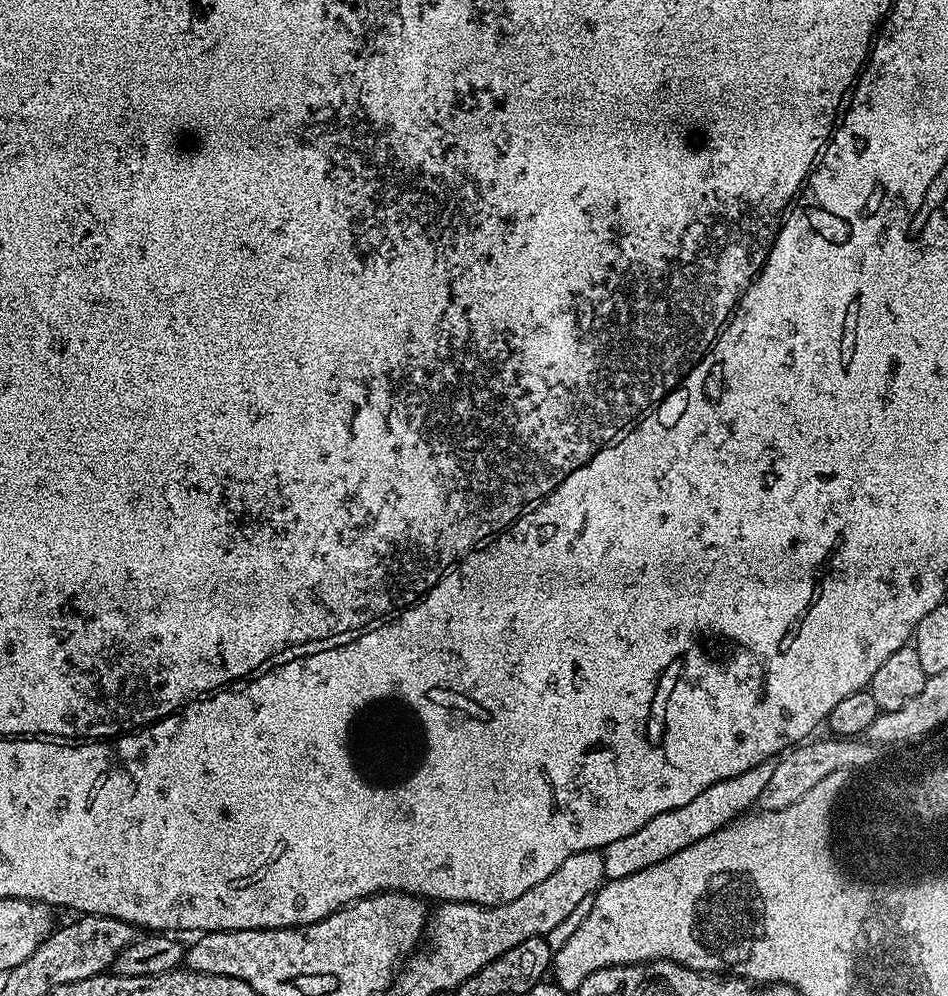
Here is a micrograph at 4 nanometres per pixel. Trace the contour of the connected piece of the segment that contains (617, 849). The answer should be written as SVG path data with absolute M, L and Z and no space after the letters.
M770 759L750 770L742 770L742 774L734 774L734 778L726 778L702 790L702 794L698 794L694 802L686 802L686 806L678 806L678 810L666 810L666 814L658 814L658 818L650 818L650 822L646 822L642 830L634 830L634 834L626 834L626 838L610 842L602 852L605 877L608 880L617 880L646 870L686 850L686 846L714 834L719 828L729 827L733 821L749 811L747 808L751 804L755 805L759 801L762 790L766 790L770 777L774 774L775 765L776 760Z

